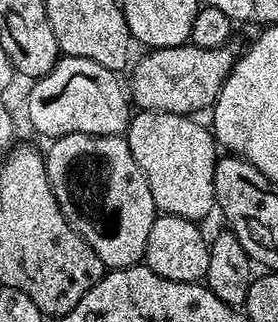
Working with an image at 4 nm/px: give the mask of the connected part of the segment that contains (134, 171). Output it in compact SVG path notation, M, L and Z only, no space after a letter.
M76 133L75 135L52 138L50 145L53 146L47 151L44 150L43 153L45 166L47 167L47 179L51 179L51 191L55 191L55 199L59 203L59 207L63 211L63 215L70 227L93 248L95 255L99 255L99 259L104 263L106 270L130 269L132 265L142 264L147 251L147 235L151 235L151 227L159 215L159 210L155 199L151 199L151 187L147 187L147 175L143 175L139 163L135 163L135 155L131 155L131 147L128 140L124 136L112 137L111 135L83 135L82 133Z

